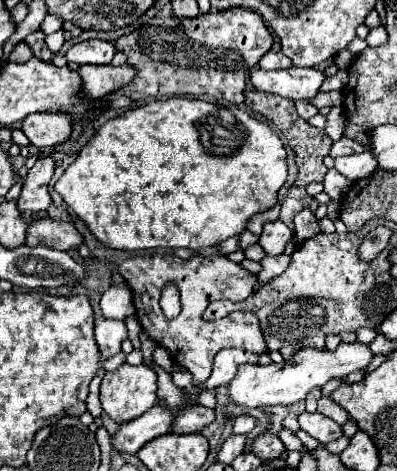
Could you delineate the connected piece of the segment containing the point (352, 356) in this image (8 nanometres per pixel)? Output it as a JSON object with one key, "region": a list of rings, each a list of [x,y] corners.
{"region":[[[341,342],[335,350],[315,350],[315,348],[303,348],[295,352],[287,362],[283,364],[245,364],[239,366],[237,376],[229,382],[231,402],[245,406],[245,408],[271,408],[277,404],[289,406],[299,400],[303,400],[313,388],[323,388],[333,378],[343,378],[351,372],[363,370],[371,364],[373,352],[369,344],[361,342]]]}

